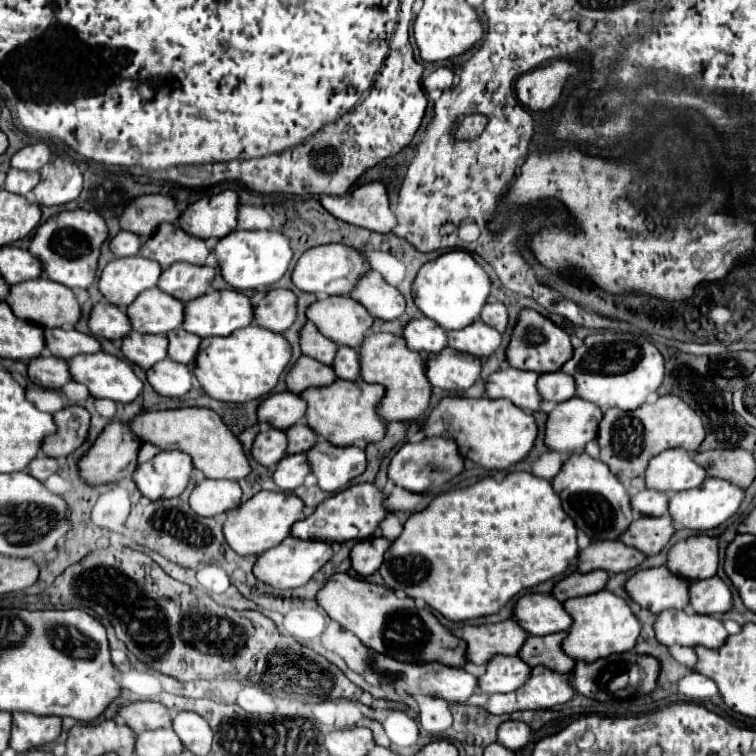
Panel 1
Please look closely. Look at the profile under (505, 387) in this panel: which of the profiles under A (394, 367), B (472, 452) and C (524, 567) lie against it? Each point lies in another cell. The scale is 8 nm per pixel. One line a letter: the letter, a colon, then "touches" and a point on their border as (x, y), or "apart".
A: apart
B: touches (509, 400)
C: apart

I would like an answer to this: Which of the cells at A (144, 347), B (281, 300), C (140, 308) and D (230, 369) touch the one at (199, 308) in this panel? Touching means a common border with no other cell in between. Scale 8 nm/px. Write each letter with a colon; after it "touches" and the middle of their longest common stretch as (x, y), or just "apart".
A: apart
B: touches (253, 313)
C: touches (183, 314)
D: touches (229, 334)

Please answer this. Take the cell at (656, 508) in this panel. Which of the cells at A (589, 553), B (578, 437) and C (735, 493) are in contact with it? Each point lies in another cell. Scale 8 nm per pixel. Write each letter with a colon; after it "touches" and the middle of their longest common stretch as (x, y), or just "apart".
A: apart
B: apart
C: touches (667, 506)

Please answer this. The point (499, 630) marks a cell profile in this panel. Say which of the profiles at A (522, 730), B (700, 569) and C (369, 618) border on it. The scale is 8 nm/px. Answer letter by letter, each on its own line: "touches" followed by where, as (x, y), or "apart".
A: apart
B: apart
C: touches (465, 646)

